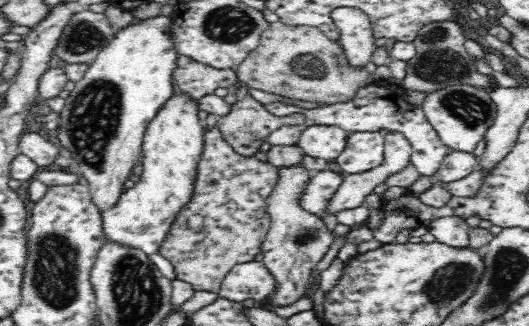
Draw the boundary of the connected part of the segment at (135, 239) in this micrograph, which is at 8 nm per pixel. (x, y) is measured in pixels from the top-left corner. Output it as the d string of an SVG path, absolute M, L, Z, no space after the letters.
M174 94L151 120L142 145L141 180L123 191L117 205L102 212L103 230L108 240L138 248L148 256L161 254L161 245L177 213L195 194L197 168L204 152L204 129L198 118L199 110L193 97Z

